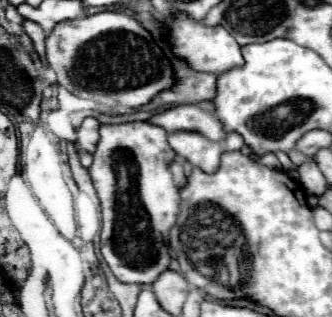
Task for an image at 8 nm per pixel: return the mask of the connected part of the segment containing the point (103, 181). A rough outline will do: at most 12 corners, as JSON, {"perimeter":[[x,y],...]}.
{"perimeter":[[105,124],[89,168],[101,254],[129,284],[169,266],[167,132]]}

